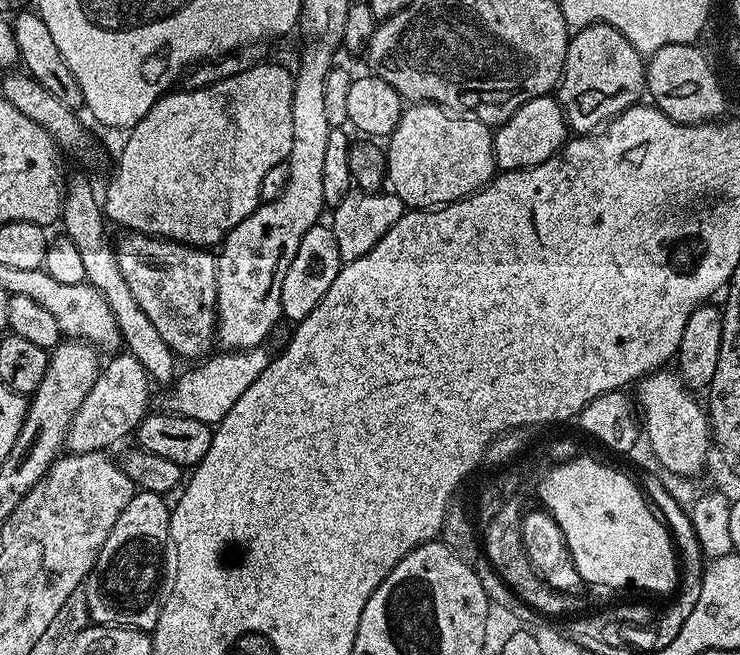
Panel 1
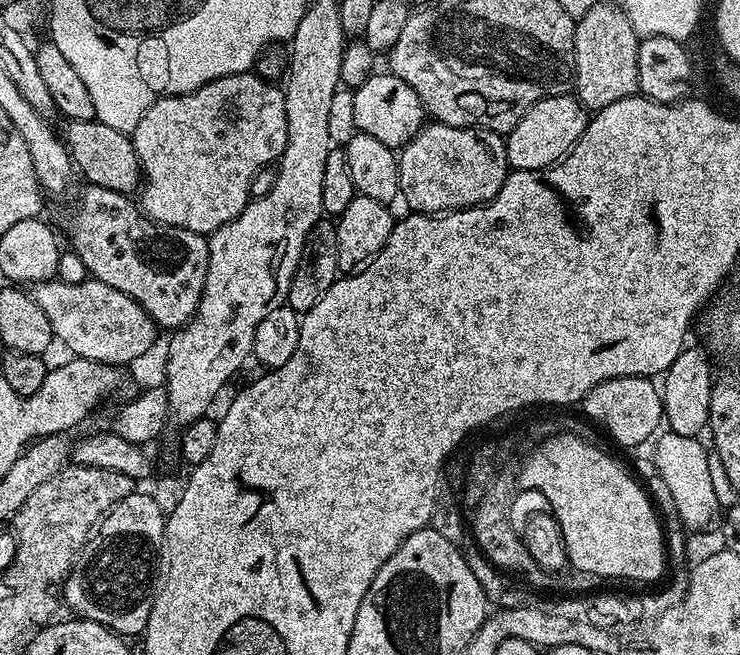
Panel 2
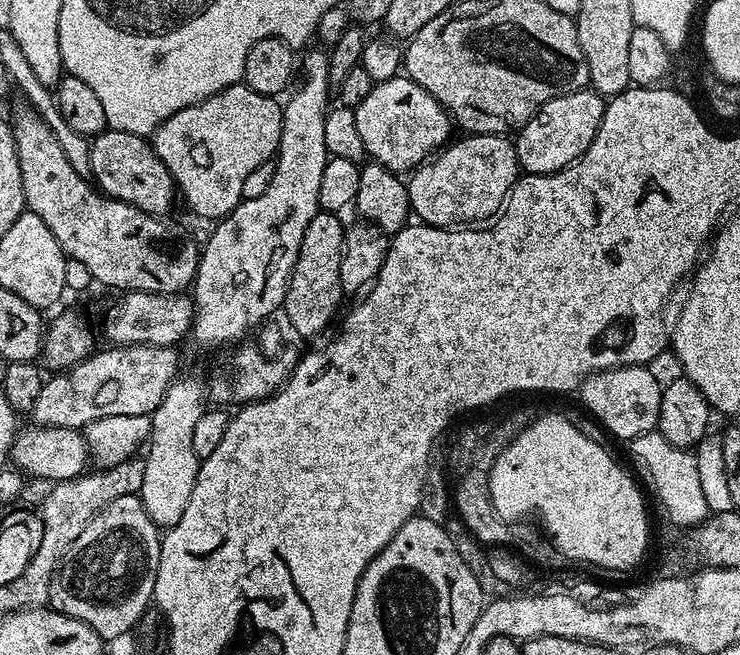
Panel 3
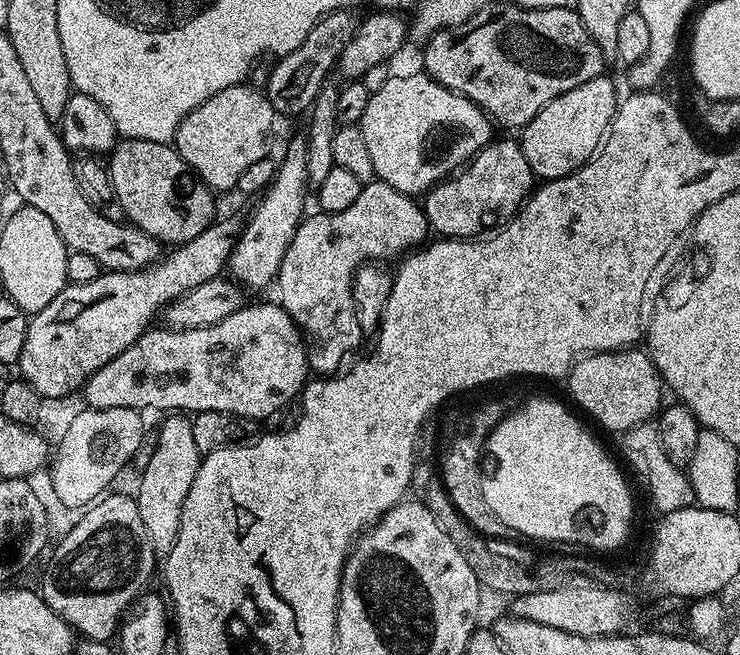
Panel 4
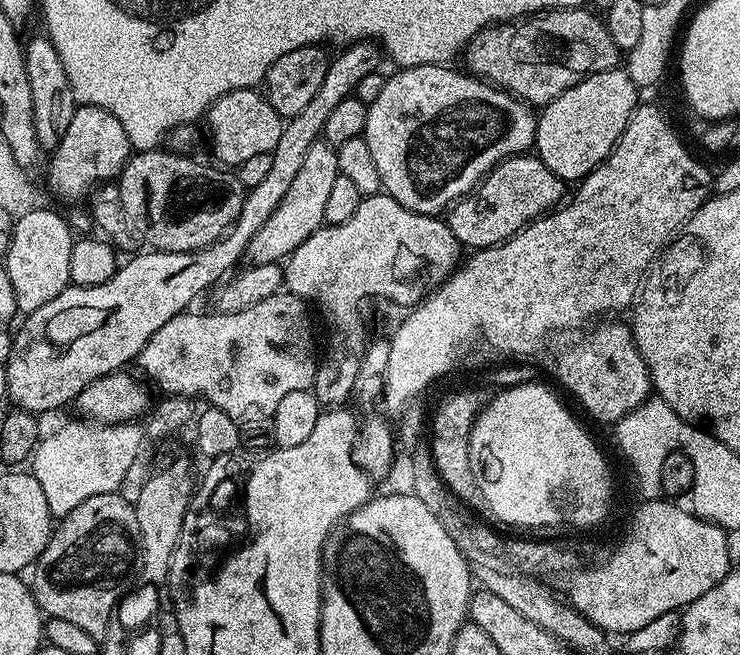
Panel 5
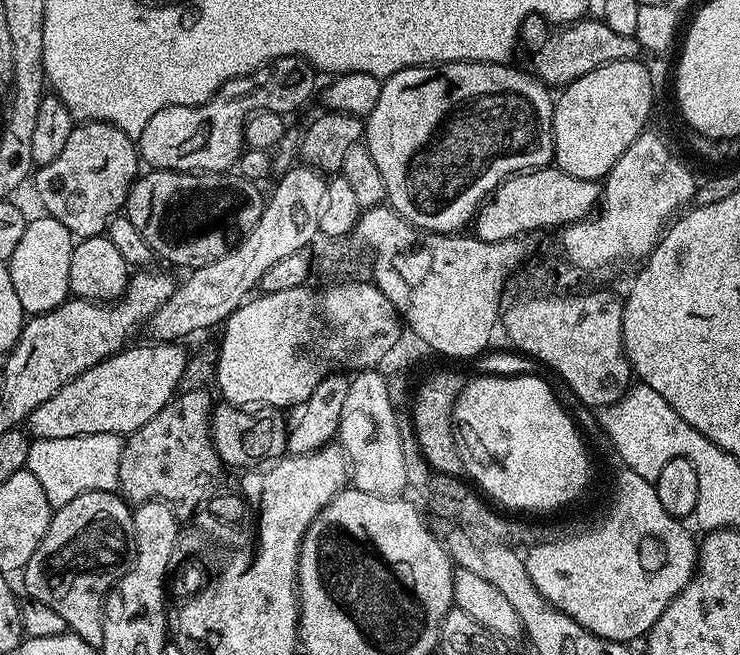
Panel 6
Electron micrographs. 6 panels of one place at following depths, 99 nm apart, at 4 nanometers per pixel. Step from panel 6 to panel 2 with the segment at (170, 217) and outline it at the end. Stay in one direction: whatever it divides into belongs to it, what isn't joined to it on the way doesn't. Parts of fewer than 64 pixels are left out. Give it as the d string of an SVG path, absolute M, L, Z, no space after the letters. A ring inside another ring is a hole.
M97 119L68 120L66 126L66 147L72 154L73 165L79 175L81 172L88 179L89 185L125 194L135 193L141 187L140 163L129 133L114 130L114 126L106 126Z

